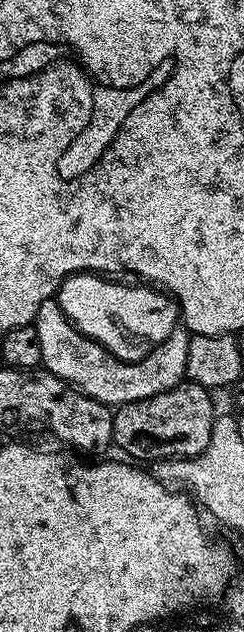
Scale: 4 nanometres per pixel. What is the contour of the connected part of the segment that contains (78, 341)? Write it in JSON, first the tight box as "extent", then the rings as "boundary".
{"extent":[34,299,189,407],"boundary":[[[56,299],[43,301],[36,312],[34,322],[38,331],[38,343],[42,343],[42,359],[40,365],[47,369],[56,377],[61,377],[68,384],[76,386],[81,393],[101,401],[109,407],[119,407],[126,403],[134,403],[142,399],[150,399],[159,393],[170,391],[174,386],[181,384],[186,377],[186,351],[188,350],[189,332],[183,327],[173,330],[164,342],[155,346],[152,351],[145,355],[140,361],[126,362],[120,361],[98,342],[80,333],[79,330],[64,316]]]}

